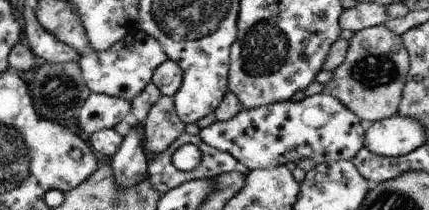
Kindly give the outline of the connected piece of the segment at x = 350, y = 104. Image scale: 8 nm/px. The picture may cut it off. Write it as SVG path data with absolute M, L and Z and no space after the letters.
M376 25L355 33L349 43L345 61L333 70L334 78L324 84L325 92L337 98L365 125L397 115L410 68L403 40L396 33Z

